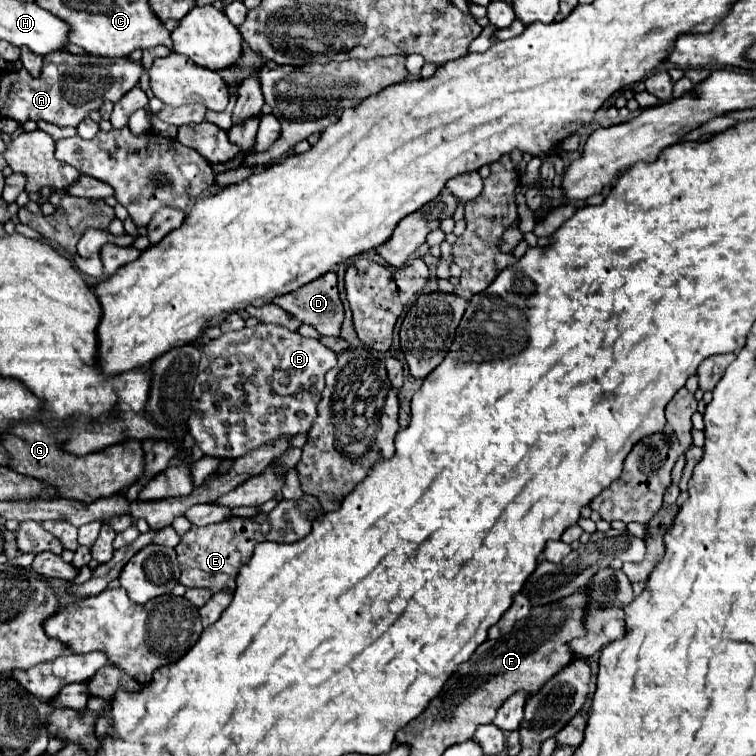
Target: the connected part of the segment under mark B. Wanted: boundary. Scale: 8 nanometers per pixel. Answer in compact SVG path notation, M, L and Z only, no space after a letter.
M259 323L255 327L245 327L241 331L233 331L233 333L225 333L219 339L211 339L205 347L203 347L203 355L201 355L201 365L199 365L199 373L197 373L197 385L193 389L193 413L189 417L189 433L193 435L193 439L197 441L199 449L205 455L213 455L213 457L223 457L223 459L237 459L243 457L255 449L259 449L265 443L277 441L283 435L297 435L297 433L307 433L313 425L313 421L317 419L317 405L321 401L321 391L325 389L325 373L329 369L333 369L337 365L337 353L331 351L329 347L325 347L321 341L317 339L305 339L299 333L291 333L285 327L279 325L269 325L269 323Z

